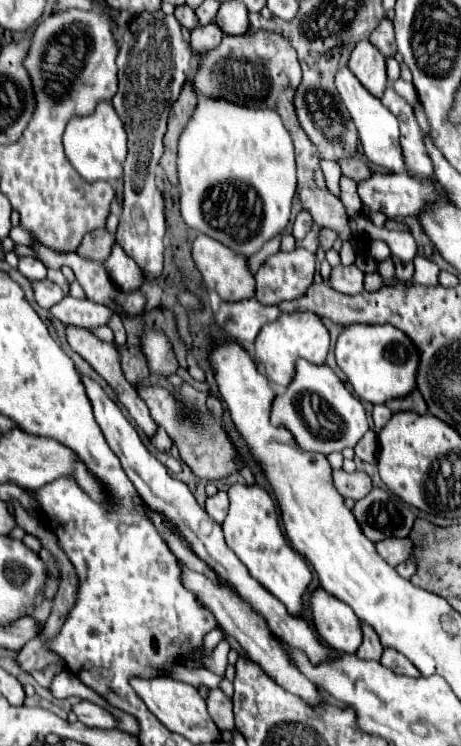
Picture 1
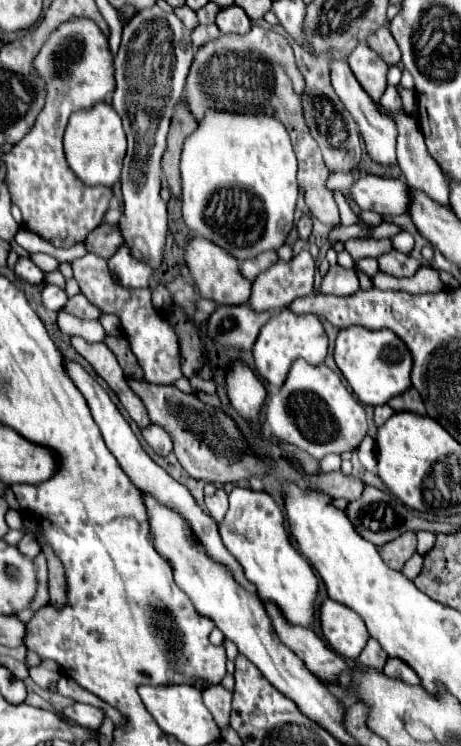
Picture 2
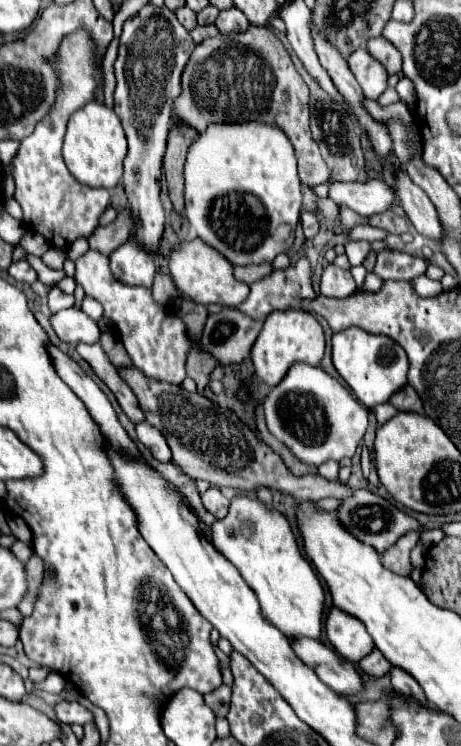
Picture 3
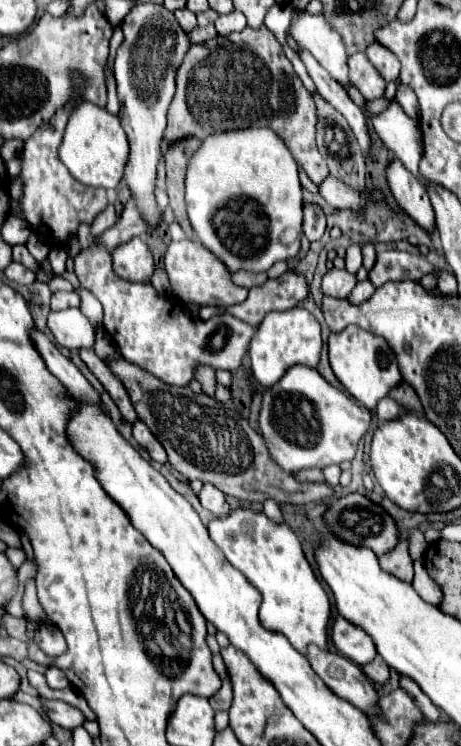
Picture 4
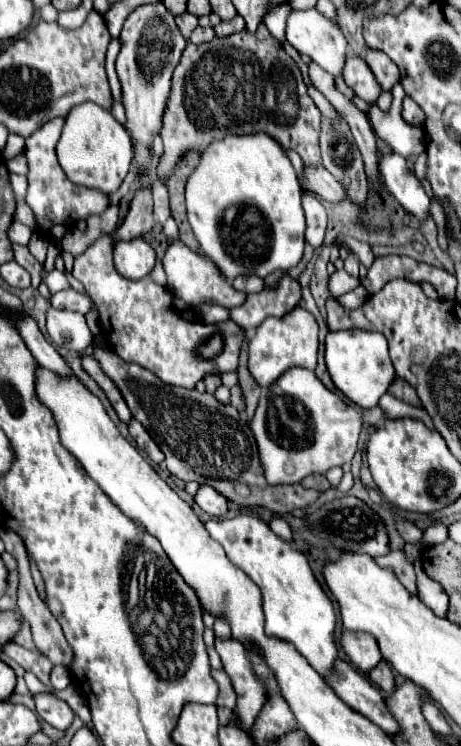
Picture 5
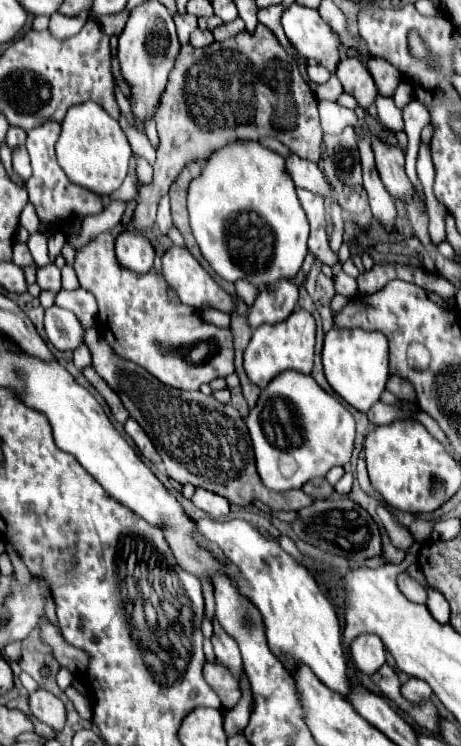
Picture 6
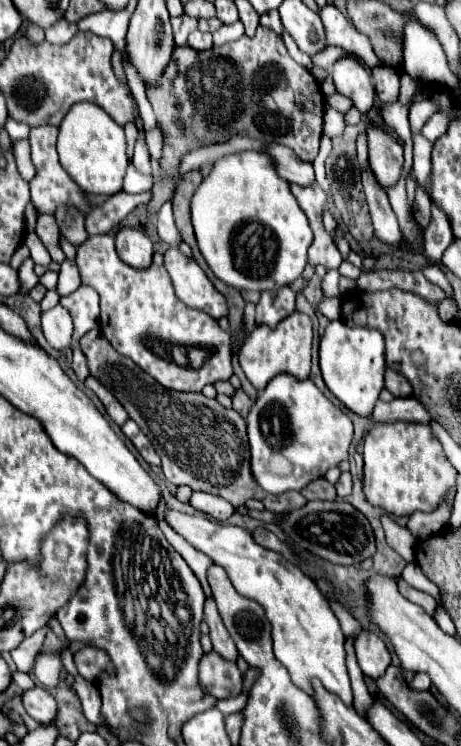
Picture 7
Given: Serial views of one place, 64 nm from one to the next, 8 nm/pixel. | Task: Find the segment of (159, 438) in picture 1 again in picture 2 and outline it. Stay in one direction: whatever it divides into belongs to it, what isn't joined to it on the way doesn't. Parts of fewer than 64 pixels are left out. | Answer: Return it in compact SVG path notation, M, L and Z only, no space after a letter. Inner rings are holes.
M150 426L142 430L144 440L152 446L152 450L160 456L168 456L170 450L173 450L172 440L160 426Z

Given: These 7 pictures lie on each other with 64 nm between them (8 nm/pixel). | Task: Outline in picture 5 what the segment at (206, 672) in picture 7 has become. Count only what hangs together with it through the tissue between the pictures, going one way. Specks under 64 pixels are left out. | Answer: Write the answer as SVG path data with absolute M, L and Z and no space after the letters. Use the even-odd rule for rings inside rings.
M212 670L212 676L214 680L218 682L220 686L220 694L218 694L218 700L216 700L216 706L226 706L226 708L234 708L236 704L236 694L234 694L234 688L226 676L224 670Z

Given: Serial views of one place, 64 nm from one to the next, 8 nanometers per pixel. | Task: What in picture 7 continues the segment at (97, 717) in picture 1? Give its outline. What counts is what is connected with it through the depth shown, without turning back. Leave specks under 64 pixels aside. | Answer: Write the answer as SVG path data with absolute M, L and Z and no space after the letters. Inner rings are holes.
M32 688L32 690L26 690L22 694L22 700L24 700L24 708L26 712L38 720L40 724L54 724L56 718L58 718L58 704L54 700L54 696L46 690L46 688Z

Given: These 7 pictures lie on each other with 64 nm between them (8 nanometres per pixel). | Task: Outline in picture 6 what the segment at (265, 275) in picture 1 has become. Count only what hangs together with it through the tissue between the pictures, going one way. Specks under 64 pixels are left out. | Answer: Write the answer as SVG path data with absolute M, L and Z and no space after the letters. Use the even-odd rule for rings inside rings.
M278 280L270 290L264 290L256 296L254 304L248 306L246 320L250 328L258 328L264 322L280 322L296 310L298 286L292 280Z

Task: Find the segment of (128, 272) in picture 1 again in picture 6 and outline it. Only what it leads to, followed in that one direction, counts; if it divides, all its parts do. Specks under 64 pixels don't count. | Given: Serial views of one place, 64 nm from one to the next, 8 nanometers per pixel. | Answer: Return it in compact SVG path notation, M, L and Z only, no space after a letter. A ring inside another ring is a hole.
M122 232L116 238L116 258L122 268L134 274L146 274L152 270L154 248L142 234Z

